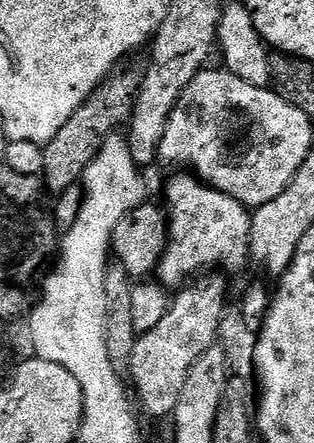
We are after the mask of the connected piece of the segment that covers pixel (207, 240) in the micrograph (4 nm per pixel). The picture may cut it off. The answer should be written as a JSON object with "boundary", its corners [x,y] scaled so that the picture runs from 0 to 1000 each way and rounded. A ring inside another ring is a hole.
{"boundary":[[[551,393],[538,418],[525,424],[525,460],[532,472],[532,503],[538,530],[525,555],[525,571],[500,596],[494,623],[529,652],[564,655],[580,648],[605,628],[631,619],[662,616],[669,609],[691,609],[707,596],[729,614],[755,614],[768,603],[796,589],[793,576],[793,521],[806,508],[796,472],[764,460],[748,447],[669,424],[650,406],[615,393]]]}

